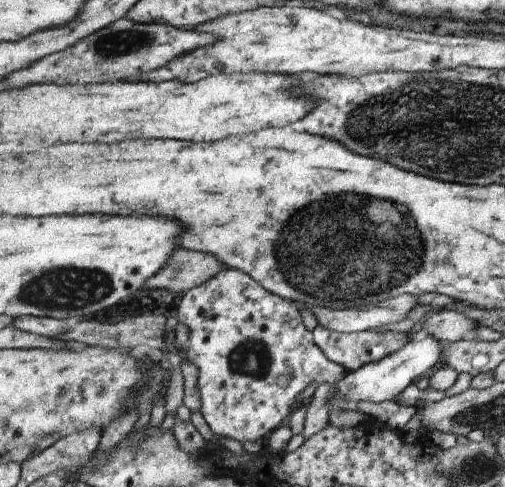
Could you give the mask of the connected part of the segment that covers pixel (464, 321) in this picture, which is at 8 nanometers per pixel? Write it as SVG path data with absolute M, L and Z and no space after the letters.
M441 308L425 321L423 328L427 330L429 336L439 341L457 342L472 337L477 326L478 323L469 316L459 311Z

